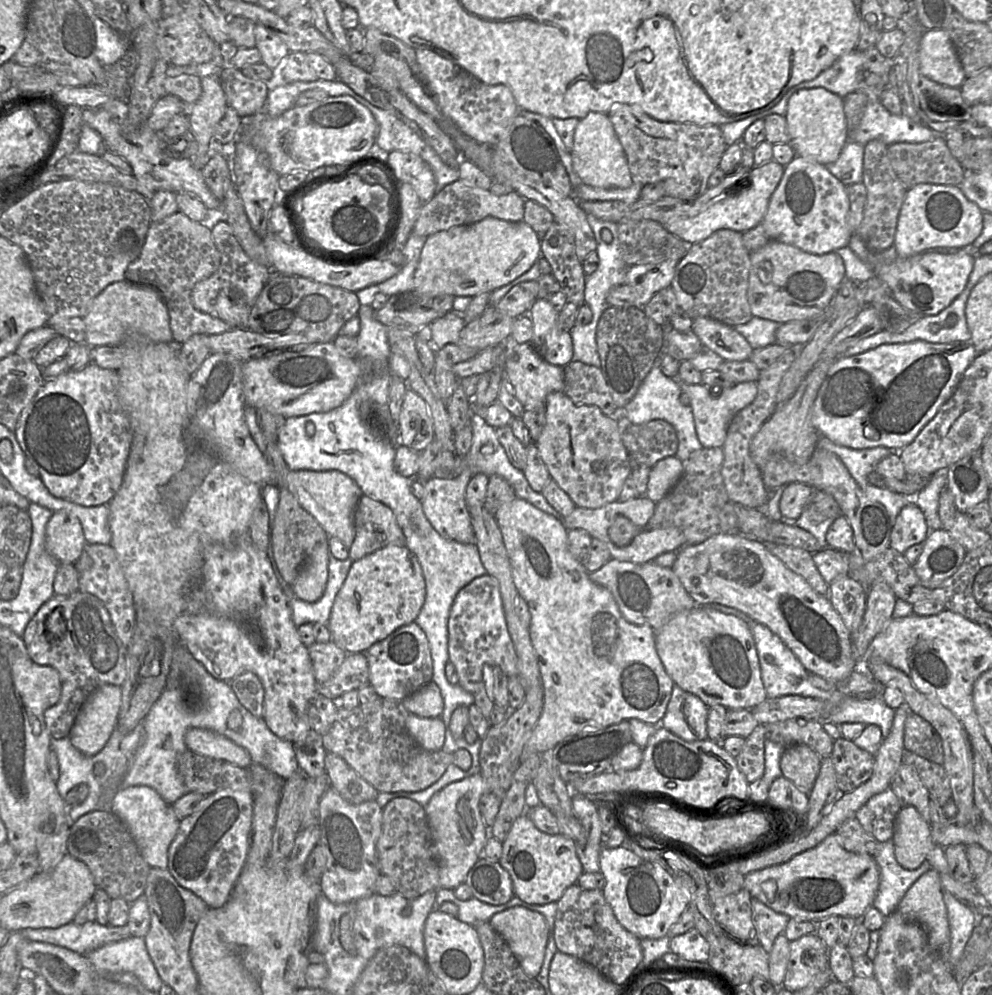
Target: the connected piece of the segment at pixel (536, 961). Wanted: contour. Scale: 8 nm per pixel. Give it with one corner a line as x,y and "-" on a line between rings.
514,906
493,915
489,924
505,939
524,973
536,978
548,941
545,918
528,908

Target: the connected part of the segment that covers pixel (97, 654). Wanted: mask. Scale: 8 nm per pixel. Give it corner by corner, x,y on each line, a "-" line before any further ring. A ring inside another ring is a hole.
79,590
69,595
54,594
29,621
22,639
33,662
38,665
51,666
59,673
61,681
60,698
56,704
44,712
45,723
52,738
61,739
69,736
83,703
96,688
103,684
121,686
127,677
126,647
117,636
106,607
92,594
-
54,611
60,612
66,621
66,632
59,638
48,634
45,627
47,617

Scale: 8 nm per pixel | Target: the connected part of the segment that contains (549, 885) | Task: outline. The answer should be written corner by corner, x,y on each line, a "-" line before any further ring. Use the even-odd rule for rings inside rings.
525,805
525,812
514,821
506,839
503,841
499,863
511,877
514,895
522,901
537,905
557,902
568,887
577,883
578,878
584,872
577,856
576,843
561,833
550,835
540,831
528,817
526,810

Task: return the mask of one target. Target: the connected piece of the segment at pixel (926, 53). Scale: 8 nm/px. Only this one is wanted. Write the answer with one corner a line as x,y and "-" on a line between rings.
934,29
922,33
919,62
922,74
939,84
960,88
967,78
946,30

